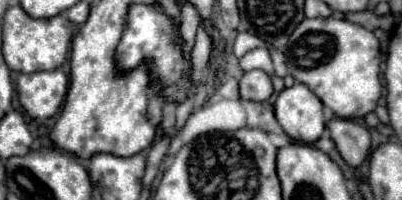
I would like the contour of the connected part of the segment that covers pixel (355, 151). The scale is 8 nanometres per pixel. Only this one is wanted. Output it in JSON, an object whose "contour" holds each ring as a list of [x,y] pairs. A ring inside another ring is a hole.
{"contour":[[[331,119],[327,121],[327,129],[347,165],[359,167],[367,159],[371,151],[371,135],[367,127],[351,119]]]}

